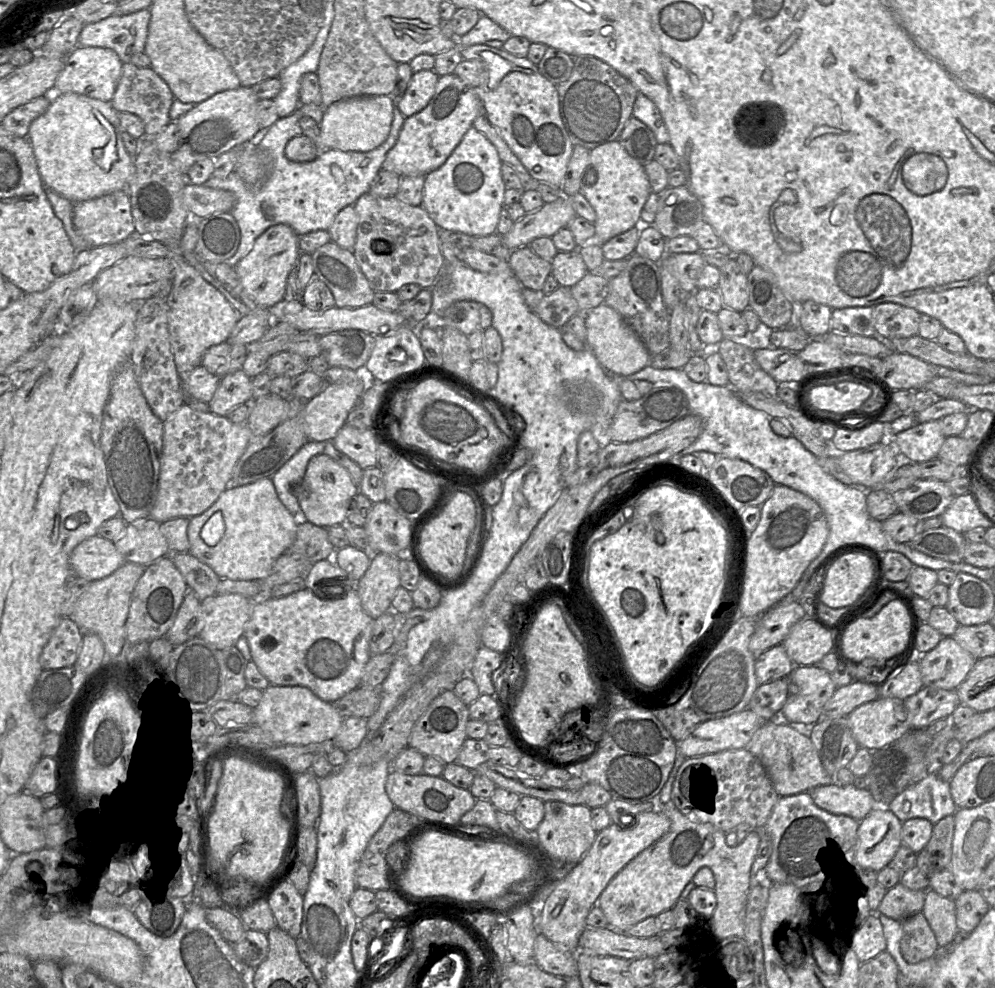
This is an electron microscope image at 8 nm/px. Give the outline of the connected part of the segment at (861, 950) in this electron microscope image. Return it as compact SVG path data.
M871 914L849 941L860 963L875 958L886 951L886 938L877 914Z

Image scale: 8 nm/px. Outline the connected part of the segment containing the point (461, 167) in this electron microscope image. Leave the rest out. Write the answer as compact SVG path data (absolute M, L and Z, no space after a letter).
M471 126L444 164L425 176L421 206L441 230L472 237L496 233L506 189L501 165L495 146Z

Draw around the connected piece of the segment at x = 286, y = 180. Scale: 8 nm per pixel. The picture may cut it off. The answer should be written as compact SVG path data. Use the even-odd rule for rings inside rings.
M394 100L393 121L387 139L377 148L369 152L343 152L341 150L324 150L308 162L292 162L285 156L285 146L293 137L300 136L303 131L300 119L303 116L313 118L320 126L324 107L322 105L300 105L290 115L279 118L266 130L261 130L256 139L261 150L268 155L268 170L259 186L249 186L239 175L232 171L226 178L209 178L204 186L226 190L234 193L235 205L229 212L237 221L241 239L235 254L225 262L235 267L239 260L246 256L255 240L269 227L286 224L298 235L331 227L337 213L348 205L354 205L357 199L369 192L373 180L382 169L388 151L396 144L405 118ZM268 203L274 208L274 217L267 218L262 204Z

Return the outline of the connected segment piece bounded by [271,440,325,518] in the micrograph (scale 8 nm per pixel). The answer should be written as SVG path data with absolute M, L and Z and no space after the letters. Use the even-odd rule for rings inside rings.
M307 441L271 476L279 499L289 511L301 518L302 510L295 496L295 487L303 479L309 460L322 454L324 447L325 442Z

